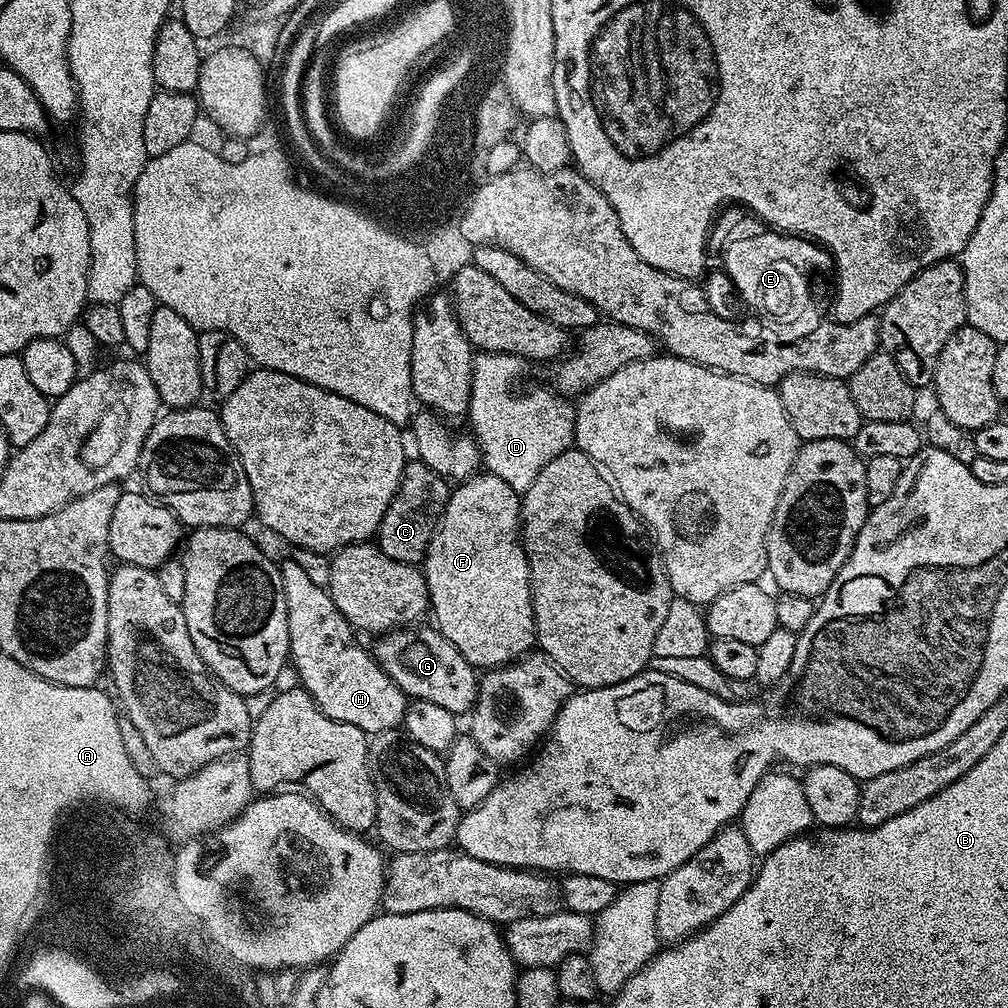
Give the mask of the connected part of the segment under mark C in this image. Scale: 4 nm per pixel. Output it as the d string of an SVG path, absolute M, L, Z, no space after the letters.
M419 458L409 459L405 463L398 490L380 523L378 547L398 562L419 565L436 533L436 525L440 523L449 491L449 481L443 476L430 470L430 466L426 466Z

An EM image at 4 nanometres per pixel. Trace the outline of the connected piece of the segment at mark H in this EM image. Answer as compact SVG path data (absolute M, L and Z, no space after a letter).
M293 558L280 564L280 573L288 611L290 664L296 667L304 691L310 693L327 716L338 722L350 722L350 726L358 726L365 734L399 729L404 723L409 697L384 673L369 649L367 652L360 644L344 644L348 619L334 606L327 587L310 582Z

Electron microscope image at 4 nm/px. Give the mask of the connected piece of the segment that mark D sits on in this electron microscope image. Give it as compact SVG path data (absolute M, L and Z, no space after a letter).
M489 352L487 354L477 355L472 362L472 389L470 390L470 406L466 413L467 419L472 419L472 429L470 429L470 432L478 447L480 447L483 467L490 474L502 478L502 482L506 482L506 486L510 486L514 491L521 494L526 490L530 490L530 482L534 482L534 478L538 478L538 474L542 474L542 466L554 462L554 458L558 458L558 454L562 454L573 447L576 438L576 409L573 401L565 398L561 393L548 386L545 386L545 388L532 388L529 392L519 392L516 389L516 383L519 382L524 368L526 368L525 361L521 360L519 356L507 356L501 352Z

